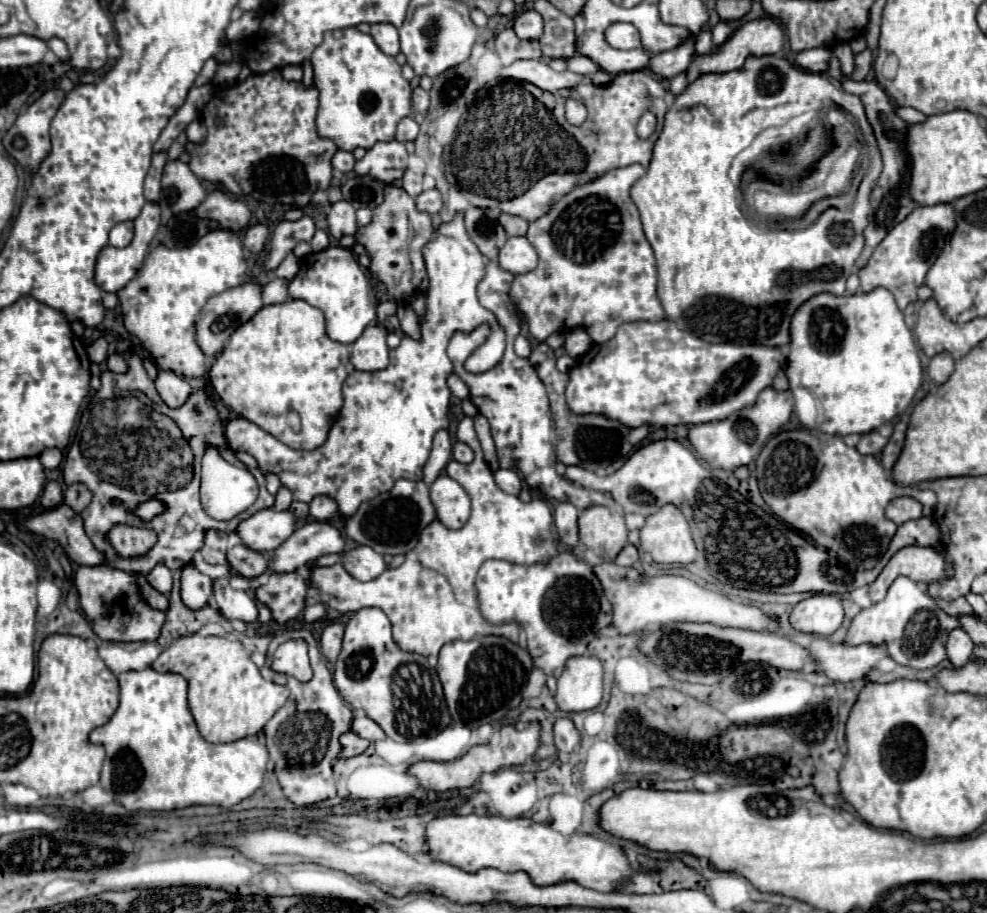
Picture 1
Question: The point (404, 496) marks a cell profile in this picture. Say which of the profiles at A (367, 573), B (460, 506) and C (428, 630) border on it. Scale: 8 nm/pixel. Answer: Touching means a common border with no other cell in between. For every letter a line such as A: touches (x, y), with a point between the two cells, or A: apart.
A: touches (371, 548)
B: touches (432, 502)
C: touches (419, 534)

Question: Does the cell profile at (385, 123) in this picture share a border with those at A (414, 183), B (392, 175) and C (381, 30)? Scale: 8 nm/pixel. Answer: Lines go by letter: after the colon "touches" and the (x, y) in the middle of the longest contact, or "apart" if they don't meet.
A: apart
B: touches (379, 141)
C: touches (378, 46)

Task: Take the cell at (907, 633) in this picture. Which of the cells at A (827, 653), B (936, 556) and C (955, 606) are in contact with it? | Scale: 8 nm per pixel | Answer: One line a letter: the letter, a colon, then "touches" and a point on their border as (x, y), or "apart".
A: touches (872, 644)
B: touches (894, 580)
C: touches (942, 609)

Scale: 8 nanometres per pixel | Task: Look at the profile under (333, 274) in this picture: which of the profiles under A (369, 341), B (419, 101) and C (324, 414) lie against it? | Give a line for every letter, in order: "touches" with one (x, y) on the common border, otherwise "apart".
A: touches (363, 330)
B: apart
C: touches (324, 319)

